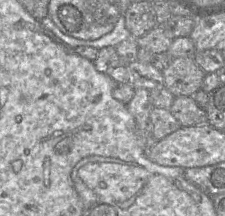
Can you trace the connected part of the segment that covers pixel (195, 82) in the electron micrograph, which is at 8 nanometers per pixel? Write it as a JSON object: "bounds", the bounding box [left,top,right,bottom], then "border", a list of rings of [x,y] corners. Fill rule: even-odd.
{"bounds":[161,57,206,96],"border":[[[193,57],[172,58],[169,65],[161,71],[164,78],[164,86],[175,96],[192,96],[202,89],[206,73],[197,65]]]}

